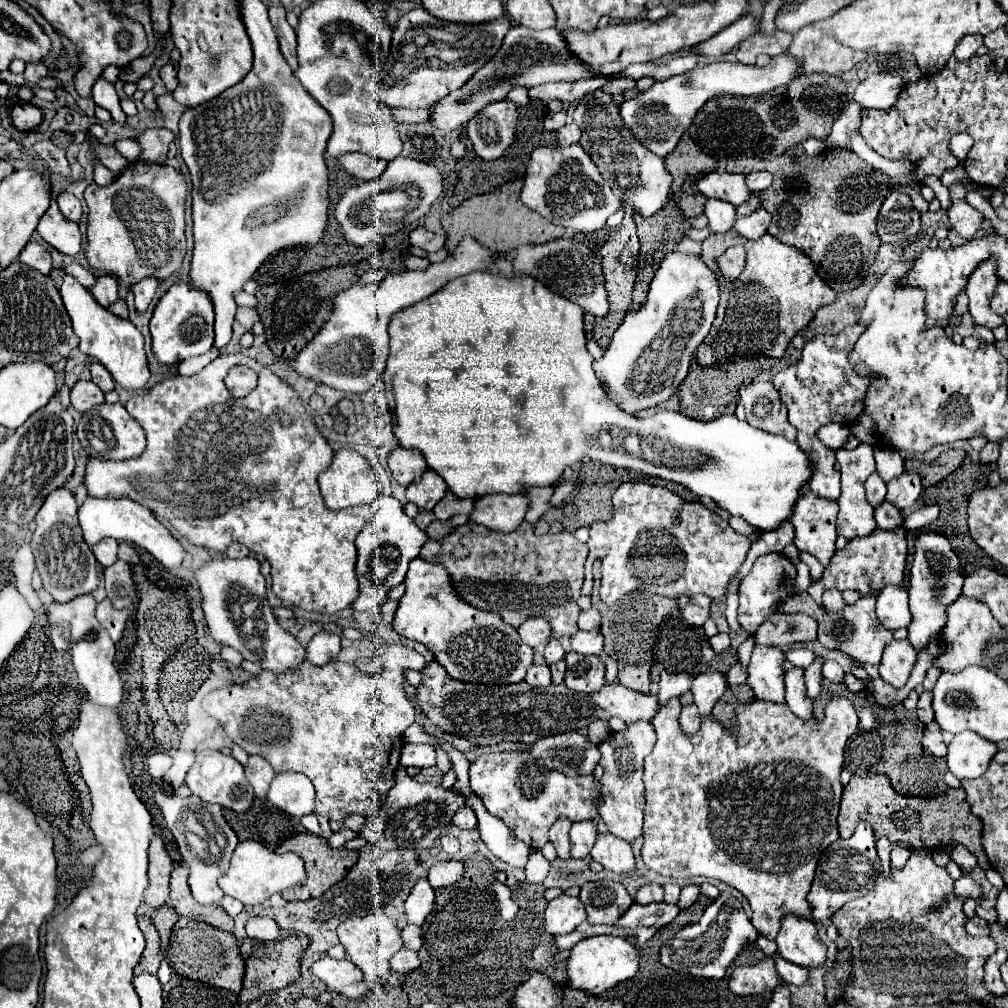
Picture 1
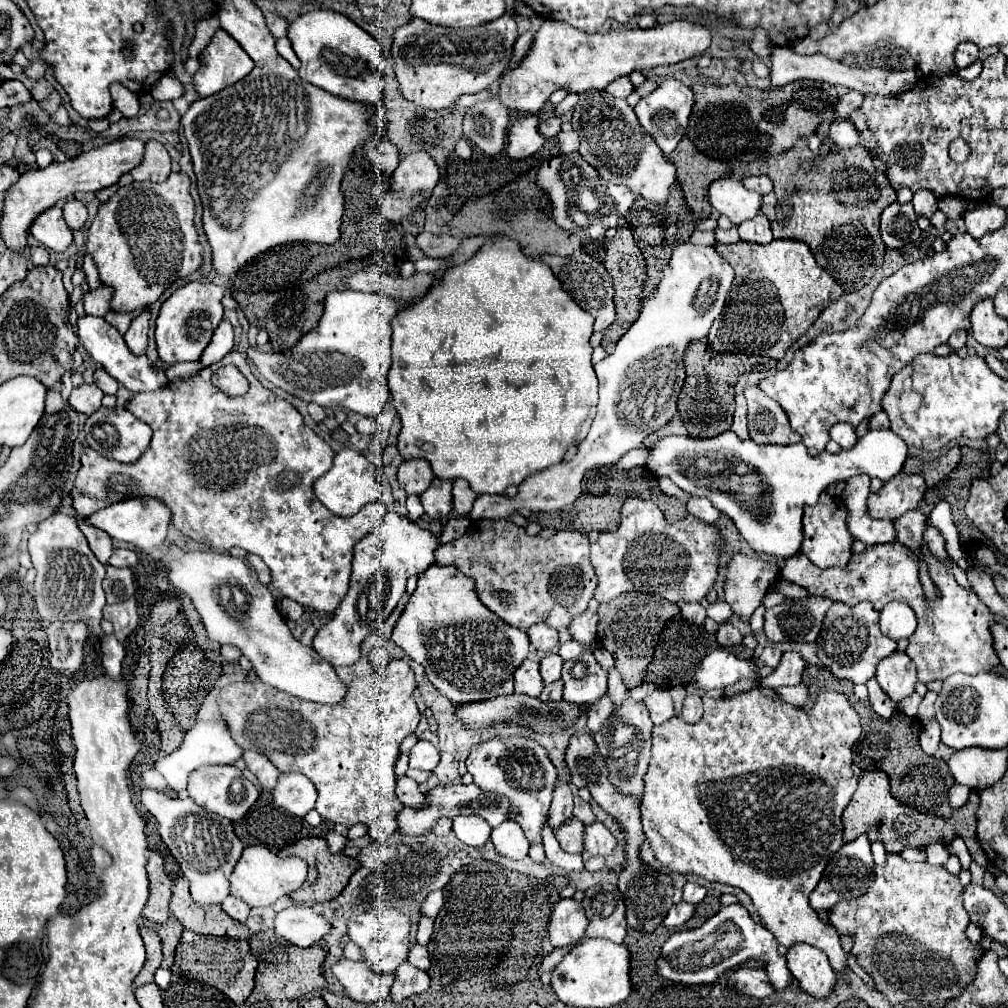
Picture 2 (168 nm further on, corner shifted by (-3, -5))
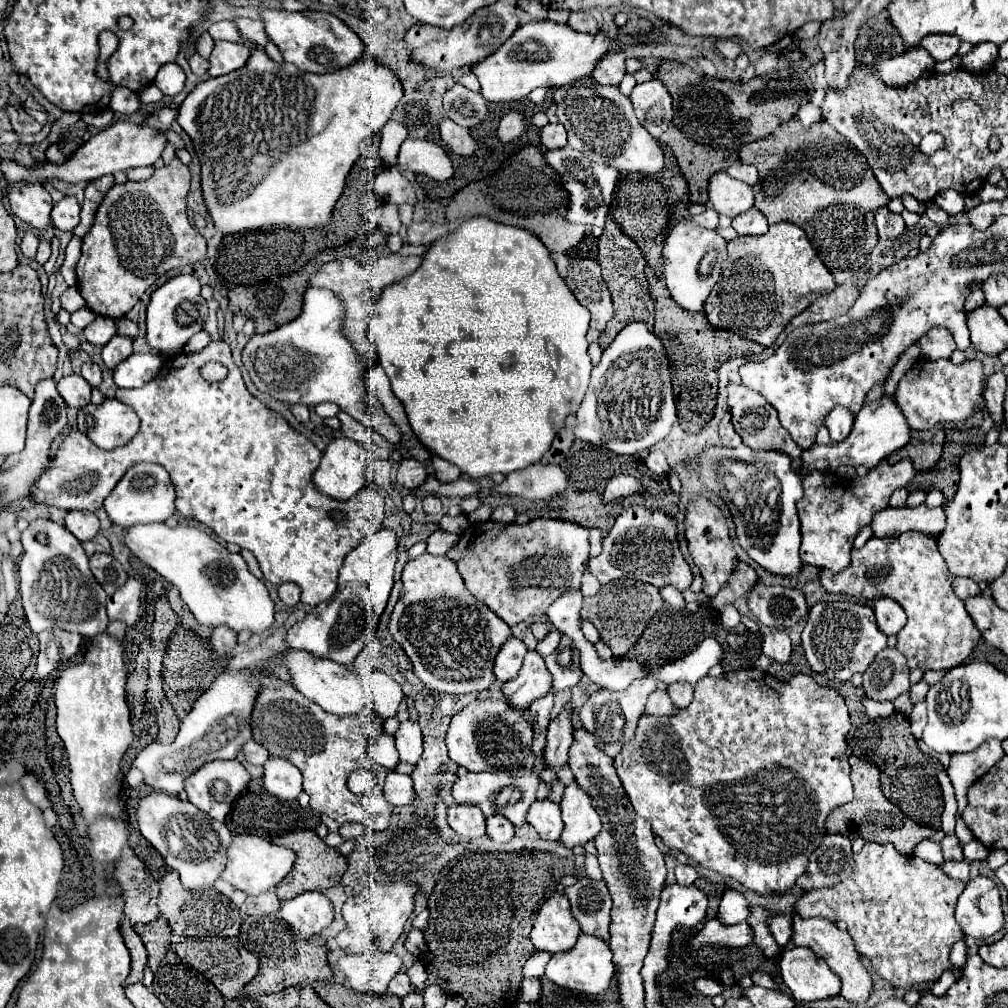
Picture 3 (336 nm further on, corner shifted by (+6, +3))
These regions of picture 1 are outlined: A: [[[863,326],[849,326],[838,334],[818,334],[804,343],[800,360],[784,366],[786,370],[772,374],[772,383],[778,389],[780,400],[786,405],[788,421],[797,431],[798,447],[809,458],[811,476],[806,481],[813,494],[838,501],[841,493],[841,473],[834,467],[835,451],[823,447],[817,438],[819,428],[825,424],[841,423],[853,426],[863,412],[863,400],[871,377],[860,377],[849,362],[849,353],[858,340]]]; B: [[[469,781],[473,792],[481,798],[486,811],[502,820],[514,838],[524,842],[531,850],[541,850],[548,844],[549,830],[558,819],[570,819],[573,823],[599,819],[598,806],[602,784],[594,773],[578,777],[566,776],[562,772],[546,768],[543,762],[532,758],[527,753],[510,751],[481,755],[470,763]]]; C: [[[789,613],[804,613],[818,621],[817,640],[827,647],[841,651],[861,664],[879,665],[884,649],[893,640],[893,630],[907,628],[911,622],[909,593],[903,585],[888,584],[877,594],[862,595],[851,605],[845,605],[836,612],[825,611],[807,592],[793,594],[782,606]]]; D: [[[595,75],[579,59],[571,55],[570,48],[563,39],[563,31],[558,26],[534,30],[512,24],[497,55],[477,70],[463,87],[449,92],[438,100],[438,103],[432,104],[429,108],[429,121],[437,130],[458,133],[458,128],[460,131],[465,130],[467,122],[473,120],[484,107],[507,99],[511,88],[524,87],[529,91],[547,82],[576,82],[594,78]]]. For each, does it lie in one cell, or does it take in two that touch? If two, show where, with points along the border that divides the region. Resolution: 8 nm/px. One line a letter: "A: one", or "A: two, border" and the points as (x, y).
A: one
B: one
C: two, border (876, 594), (876, 617), (884, 627), (892, 630)
D: one

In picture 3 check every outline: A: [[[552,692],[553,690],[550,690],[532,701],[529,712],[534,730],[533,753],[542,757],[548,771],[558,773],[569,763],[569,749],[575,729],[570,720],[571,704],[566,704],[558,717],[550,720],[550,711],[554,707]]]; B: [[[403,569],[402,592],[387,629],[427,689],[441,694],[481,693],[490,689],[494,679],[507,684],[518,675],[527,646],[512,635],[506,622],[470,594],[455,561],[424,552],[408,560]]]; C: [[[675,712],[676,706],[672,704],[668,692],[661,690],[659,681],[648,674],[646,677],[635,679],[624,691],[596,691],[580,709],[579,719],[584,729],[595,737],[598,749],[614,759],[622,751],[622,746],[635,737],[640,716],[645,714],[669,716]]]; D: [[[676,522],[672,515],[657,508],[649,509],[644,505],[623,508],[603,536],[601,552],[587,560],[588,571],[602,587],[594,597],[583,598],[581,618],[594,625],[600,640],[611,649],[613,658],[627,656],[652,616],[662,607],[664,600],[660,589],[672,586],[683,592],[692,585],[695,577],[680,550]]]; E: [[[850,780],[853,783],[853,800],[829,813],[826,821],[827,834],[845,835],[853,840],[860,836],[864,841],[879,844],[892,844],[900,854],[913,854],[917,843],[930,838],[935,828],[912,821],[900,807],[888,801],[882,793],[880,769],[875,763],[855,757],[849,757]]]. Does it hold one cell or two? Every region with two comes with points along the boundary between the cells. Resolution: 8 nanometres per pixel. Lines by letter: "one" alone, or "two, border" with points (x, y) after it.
A: two, border (550, 720), (546, 728), (542, 756)
B: two, border (512, 635), (501, 646), (493, 660), (493, 674), (496, 678)
C: two, border (659, 687), (646, 698), (645, 713)
D: two, border (602, 585), (617, 579), (636, 579), (652, 584), (658, 590)
E: one

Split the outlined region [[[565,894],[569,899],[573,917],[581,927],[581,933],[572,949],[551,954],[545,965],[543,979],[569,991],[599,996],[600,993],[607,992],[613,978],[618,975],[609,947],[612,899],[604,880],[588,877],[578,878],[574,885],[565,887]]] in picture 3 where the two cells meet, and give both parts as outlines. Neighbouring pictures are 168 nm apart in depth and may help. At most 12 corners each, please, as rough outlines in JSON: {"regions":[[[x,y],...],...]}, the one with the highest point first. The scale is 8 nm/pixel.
{"regions":[[[578,878],[565,894],[581,932],[609,942],[605,881]],[[581,932],[543,979],[599,996],[616,975],[609,942]]]}

